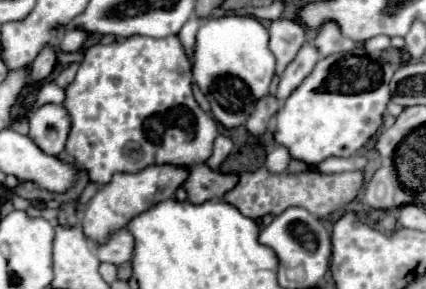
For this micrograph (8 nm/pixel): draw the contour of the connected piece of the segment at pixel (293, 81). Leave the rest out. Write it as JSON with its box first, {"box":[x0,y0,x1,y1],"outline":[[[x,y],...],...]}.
{"box":[277,42,319,100],"outline":[[[307,42],[301,46],[301,50],[297,52],[295,60],[285,68],[285,72],[281,74],[281,82],[277,88],[277,98],[285,100],[315,68],[315,64],[319,62],[317,54],[317,46],[313,46],[313,42]]]}

